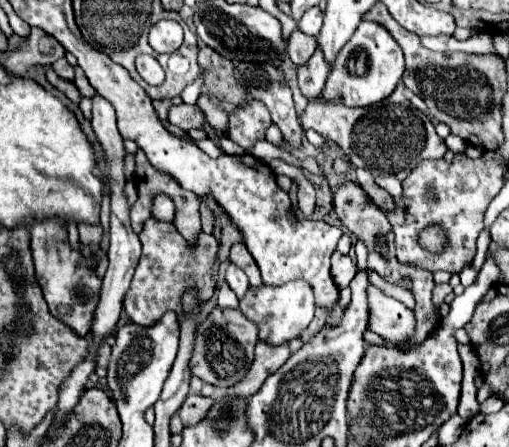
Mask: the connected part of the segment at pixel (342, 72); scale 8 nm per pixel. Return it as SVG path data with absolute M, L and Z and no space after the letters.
M361 20L353 38L337 54L337 64L335 64L335 68L331 68L327 84L315 102L325 104L325 102L337 100L349 108L371 106L375 102L385 100L395 90L403 72L405 72L403 52L399 48L399 44L393 40L393 36L389 34L389 30L385 30L377 22Z

